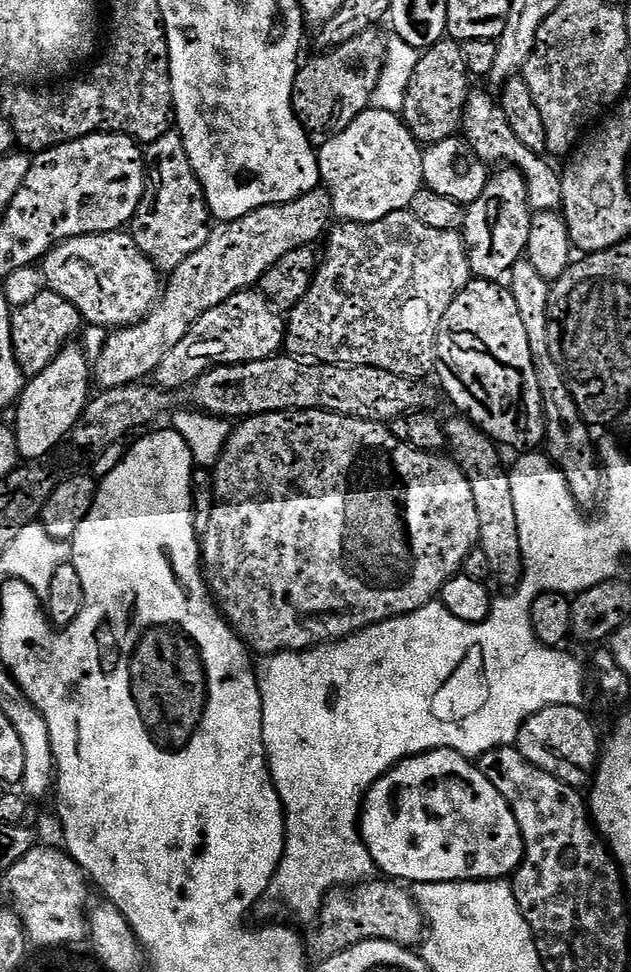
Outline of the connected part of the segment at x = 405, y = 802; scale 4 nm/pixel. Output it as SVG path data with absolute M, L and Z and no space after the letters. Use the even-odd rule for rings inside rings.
M434 748L431 752L424 752L421 756L409 756L408 759L401 760L391 772L373 784L368 795L364 798L364 807L360 813L360 837L370 850L372 861L376 864L377 869L388 875L385 877L396 878L392 876L401 876L402 879L409 880L409 885L415 886L417 884L450 882L451 880L499 880L511 877L512 873L519 868L522 859L521 845L516 840L517 845L512 840L496 841L491 826L484 824L488 820L487 800L496 800L498 795L484 774L472 776L472 764L473 761L469 757L463 756L462 753L456 752L452 748Z

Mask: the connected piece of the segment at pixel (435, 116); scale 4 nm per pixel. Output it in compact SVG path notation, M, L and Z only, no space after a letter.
M445 38L419 53L420 61L412 68L408 89L404 92L404 125L412 132L416 143L431 146L451 140L461 131L461 121L470 97L468 76L470 61L461 41Z

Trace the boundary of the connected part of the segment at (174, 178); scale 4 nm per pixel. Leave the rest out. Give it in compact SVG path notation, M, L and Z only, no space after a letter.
M171 130L162 138L158 138L153 144L145 147L145 161L151 165L150 168L150 196L152 192L152 208L141 211L141 219L144 218L144 226L138 232L136 245L153 265L162 274L169 274L184 262L190 254L204 246L210 237L214 225L214 217L208 209L208 199L204 193L204 188L200 184L200 179L192 169L190 158L186 154L184 139L179 131Z

